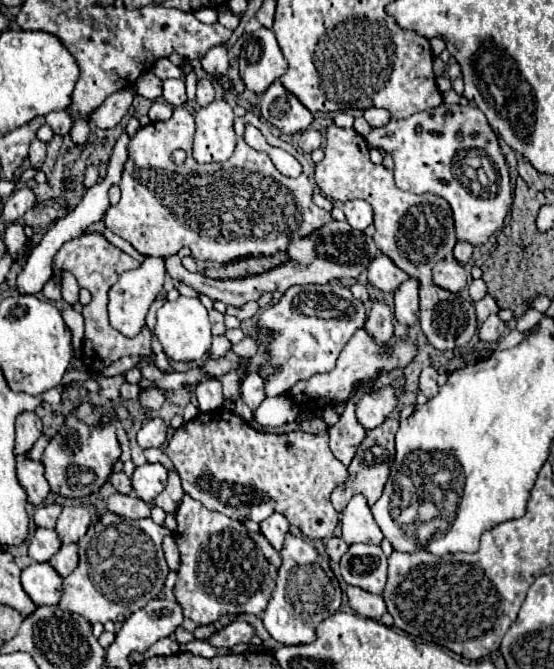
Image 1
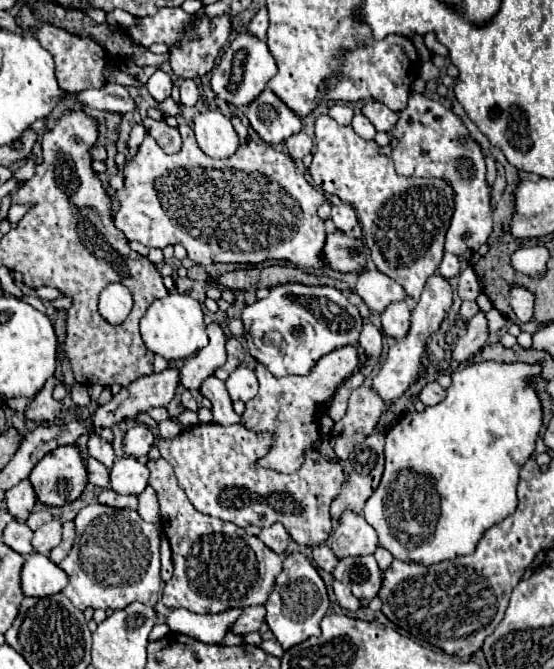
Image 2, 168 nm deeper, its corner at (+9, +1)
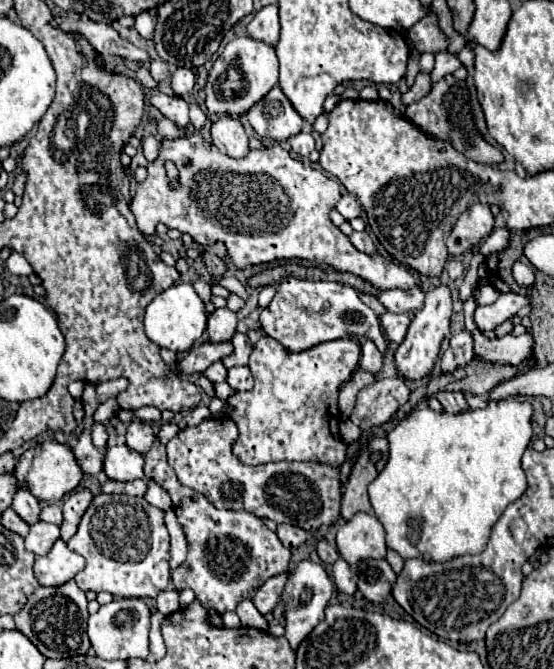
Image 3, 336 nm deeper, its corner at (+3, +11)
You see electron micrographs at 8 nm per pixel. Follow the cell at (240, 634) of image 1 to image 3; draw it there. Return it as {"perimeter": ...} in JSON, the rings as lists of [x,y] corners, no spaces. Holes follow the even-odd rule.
{"perimeter":[[[278,574],[278,576],[266,580],[266,582],[258,588],[258,592],[256,592],[254,598],[252,598],[254,606],[258,608],[258,612],[268,614],[268,612],[274,610],[274,606],[280,602],[280,594],[282,594],[282,588],[284,588],[284,584],[286,584],[286,578],[288,578],[286,574]]]}

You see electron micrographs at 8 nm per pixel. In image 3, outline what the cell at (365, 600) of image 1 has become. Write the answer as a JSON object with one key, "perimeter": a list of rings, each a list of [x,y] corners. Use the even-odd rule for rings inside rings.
{"perimeter":[[[338,558],[336,564],[334,564],[332,568],[334,568],[334,582],[336,582],[338,590],[344,592],[344,594],[354,594],[354,592],[358,590],[358,586],[356,586],[354,580],[352,580],[352,574],[350,574],[350,566],[348,566],[348,562],[342,560],[342,558]]]}

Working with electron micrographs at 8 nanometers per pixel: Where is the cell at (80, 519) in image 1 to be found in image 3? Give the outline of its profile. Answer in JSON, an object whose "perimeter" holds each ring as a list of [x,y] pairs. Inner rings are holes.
{"perimeter":[[[36,522],[30,526],[30,534],[24,538],[26,548],[36,556],[44,556],[52,544],[60,538],[60,526],[48,522]]]}

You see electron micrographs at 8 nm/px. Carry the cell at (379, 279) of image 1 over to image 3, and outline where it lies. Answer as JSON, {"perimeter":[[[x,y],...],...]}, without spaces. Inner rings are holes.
{"perimeter":[[[408,288],[408,290],[382,290],[378,294],[378,302],[388,310],[388,312],[416,312],[422,308],[424,302],[424,292],[420,288]]]}

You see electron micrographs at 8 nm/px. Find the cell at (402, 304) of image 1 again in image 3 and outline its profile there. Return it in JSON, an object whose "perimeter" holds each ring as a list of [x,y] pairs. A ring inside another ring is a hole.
{"perimeter":[[[386,312],[382,316],[382,326],[384,326],[384,332],[388,334],[388,338],[394,342],[394,344],[400,344],[406,336],[406,330],[408,330],[408,324],[410,324],[410,312],[404,312],[404,314],[394,314],[394,312]]]}

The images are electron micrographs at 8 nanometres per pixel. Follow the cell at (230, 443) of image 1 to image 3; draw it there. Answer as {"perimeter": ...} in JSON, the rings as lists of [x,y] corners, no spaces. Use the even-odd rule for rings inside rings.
{"perimeter":[[[228,416],[224,418],[208,418],[200,422],[198,426],[180,430],[168,444],[168,462],[174,468],[178,480],[198,490],[208,498],[210,504],[216,508],[226,510],[246,510],[256,514],[258,518],[270,518],[276,524],[286,522],[300,526],[302,530],[318,530],[320,526],[334,526],[340,518],[340,498],[342,498],[342,486],[340,486],[340,470],[332,464],[322,462],[272,462],[264,466],[246,466],[242,464],[234,452],[232,446],[236,442],[236,430],[238,426]]]}

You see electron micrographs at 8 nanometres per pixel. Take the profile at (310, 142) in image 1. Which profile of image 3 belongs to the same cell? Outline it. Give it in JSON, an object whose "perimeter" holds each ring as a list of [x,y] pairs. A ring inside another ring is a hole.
{"perimeter":[[[300,132],[300,134],[292,136],[292,138],[288,138],[288,142],[290,142],[292,152],[296,152],[300,156],[308,156],[314,150],[314,144],[316,144],[314,136],[310,132]]]}

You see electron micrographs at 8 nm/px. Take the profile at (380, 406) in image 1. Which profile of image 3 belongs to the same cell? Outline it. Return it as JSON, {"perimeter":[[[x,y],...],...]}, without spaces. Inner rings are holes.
{"perimeter":[[[446,284],[430,288],[426,292],[424,306],[418,312],[414,312],[414,318],[412,318],[412,324],[408,328],[404,342],[394,352],[394,366],[398,370],[398,376],[402,376],[404,380],[416,382],[430,374],[430,370],[438,358],[440,344],[450,330],[450,316],[452,316],[452,290]]]}

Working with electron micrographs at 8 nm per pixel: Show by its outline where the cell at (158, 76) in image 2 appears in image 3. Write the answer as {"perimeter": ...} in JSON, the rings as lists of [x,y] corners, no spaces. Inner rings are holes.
{"perimeter":[[[154,60],[154,62],[150,64],[150,74],[152,74],[152,78],[154,78],[156,82],[168,80],[168,78],[172,76],[170,70],[168,70],[168,64],[166,64],[164,60]]]}

